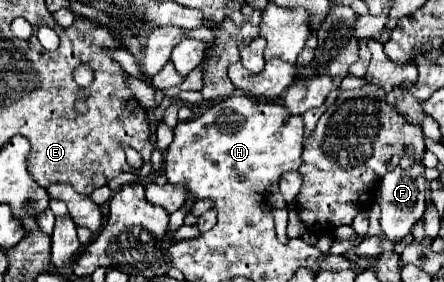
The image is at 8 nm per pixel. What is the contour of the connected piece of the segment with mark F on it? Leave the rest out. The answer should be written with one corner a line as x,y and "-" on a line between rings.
415,162
415,166
401,168
397,166
393,172
385,174
377,188
377,204
381,206
381,228
385,236
399,244
405,236
409,236
413,224
423,218
425,212
425,166
423,162

